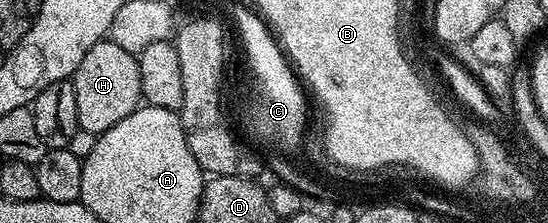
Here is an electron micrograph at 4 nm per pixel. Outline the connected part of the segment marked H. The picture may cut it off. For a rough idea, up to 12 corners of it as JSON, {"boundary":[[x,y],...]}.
{"boundary":[[110,40],[73,75],[80,130],[104,134],[139,109],[136,55]]}

